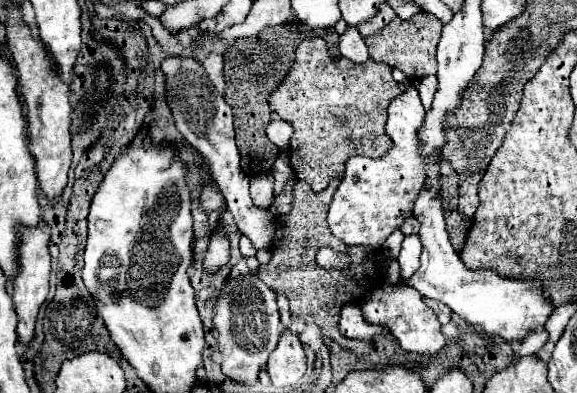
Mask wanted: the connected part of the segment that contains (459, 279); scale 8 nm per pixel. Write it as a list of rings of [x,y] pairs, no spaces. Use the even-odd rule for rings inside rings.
[[[426,166],[426,176],[430,178],[430,190],[420,192],[414,214],[420,220],[420,238],[424,244],[422,250],[422,264],[418,272],[408,280],[410,286],[414,286],[422,296],[434,298],[444,302],[448,308],[452,308],[460,318],[466,322],[482,328],[490,336],[502,336],[512,342],[522,342],[528,334],[536,330],[536,326],[544,326],[550,318],[554,304],[552,298],[546,296],[546,284],[540,276],[500,276],[494,270],[474,270],[470,272],[458,252],[452,248],[448,240],[448,232],[444,228],[444,216],[442,216],[442,204],[438,200],[440,190],[440,170],[438,166]]]

